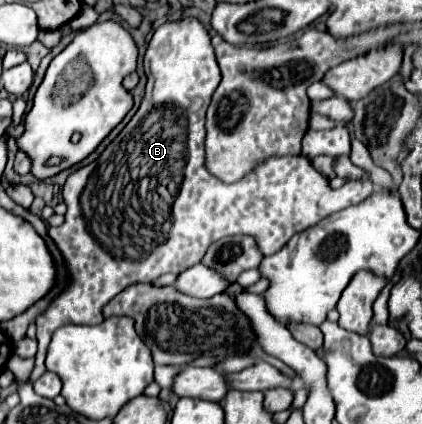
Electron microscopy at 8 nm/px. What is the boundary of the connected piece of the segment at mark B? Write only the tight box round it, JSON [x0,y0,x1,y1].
[29,18,373,382]

